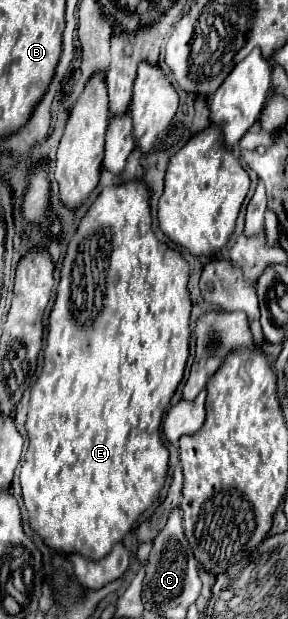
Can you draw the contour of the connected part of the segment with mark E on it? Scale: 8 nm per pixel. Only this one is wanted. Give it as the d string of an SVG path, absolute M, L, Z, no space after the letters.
M123 182L119 186L103 188L97 200L89 206L87 214L79 222L65 254L63 270L61 270L61 282L57 286L57 298L53 304L53 310L49 314L49 328L47 328L47 342L43 350L43 372L37 378L35 386L31 388L31 400L29 400L29 414L27 414L27 436L29 436L29 448L25 454L25 462L21 466L19 482L23 488L23 502L31 516L31 528L45 540L47 546L73 554L79 552L91 560L103 558L111 546L119 540L123 540L125 534L129 534L143 510L147 510L159 490L165 484L167 476L167 460L169 452L161 442L159 426L165 408L169 406L171 396L175 394L185 364L189 358L189 322L191 322L191 300L187 290L189 280L189 264L183 260L183 256L169 248L165 242L159 242L157 236L151 232L151 214L149 214L149 190L143 182Z

